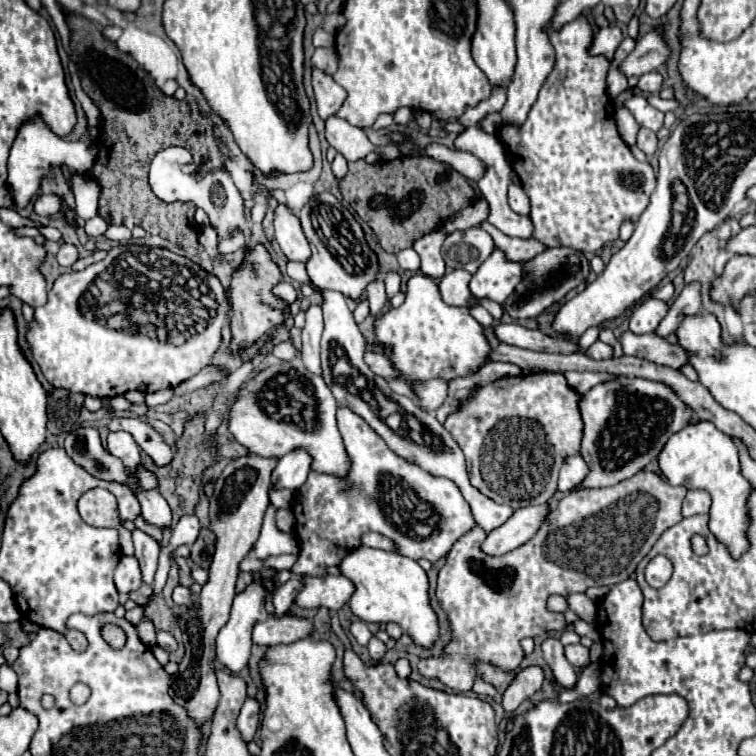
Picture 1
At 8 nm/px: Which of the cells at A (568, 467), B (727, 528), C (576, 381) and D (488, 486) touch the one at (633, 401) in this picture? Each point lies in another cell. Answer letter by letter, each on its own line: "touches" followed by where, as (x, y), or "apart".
A: touches (588, 468)
B: touches (668, 439)
C: touches (597, 384)
D: touches (582, 424)

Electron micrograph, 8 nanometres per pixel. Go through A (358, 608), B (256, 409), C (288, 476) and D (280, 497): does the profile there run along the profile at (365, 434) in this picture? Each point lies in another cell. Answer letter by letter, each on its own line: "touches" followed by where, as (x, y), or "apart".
A: touches (348, 554)
B: touches (344, 451)
C: touches (305, 480)
D: touches (293, 498)

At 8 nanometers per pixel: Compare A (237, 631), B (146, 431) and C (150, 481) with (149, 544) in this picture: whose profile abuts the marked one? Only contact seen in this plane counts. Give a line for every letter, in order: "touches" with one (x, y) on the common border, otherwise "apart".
A: apart
B: apart
C: apart

